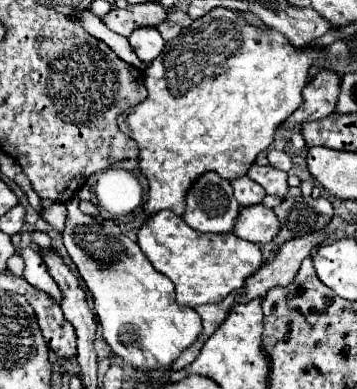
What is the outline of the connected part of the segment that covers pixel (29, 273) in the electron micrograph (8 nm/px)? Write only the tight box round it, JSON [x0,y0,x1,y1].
[20,247,62,303]

